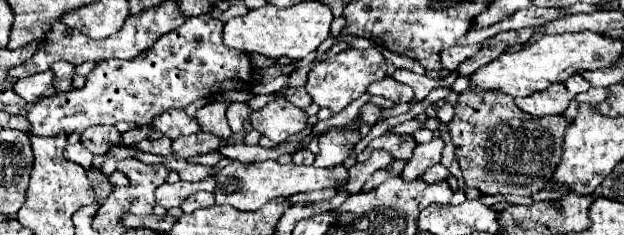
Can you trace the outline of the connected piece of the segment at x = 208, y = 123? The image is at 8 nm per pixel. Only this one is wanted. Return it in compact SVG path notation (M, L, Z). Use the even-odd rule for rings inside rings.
M212 101L212 103L204 105L202 109L198 109L196 119L198 119L202 131L228 139L232 135L232 129L226 119L226 109L228 109L226 101Z

